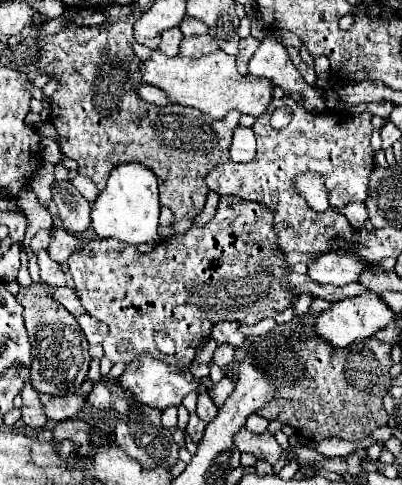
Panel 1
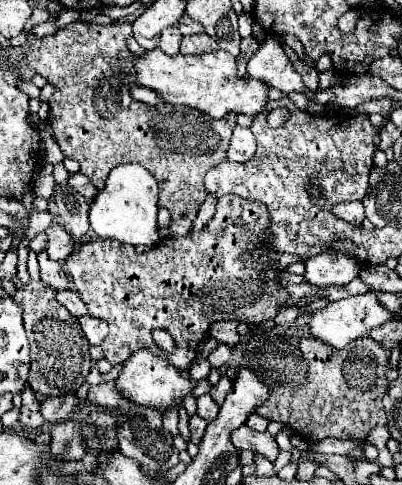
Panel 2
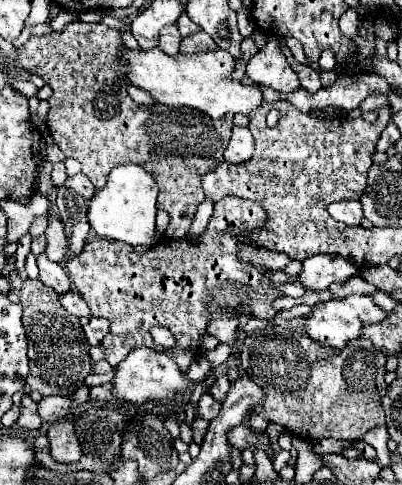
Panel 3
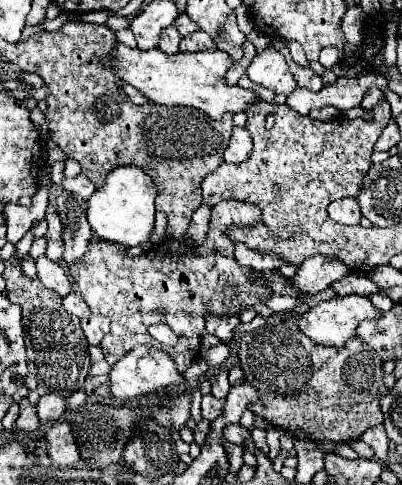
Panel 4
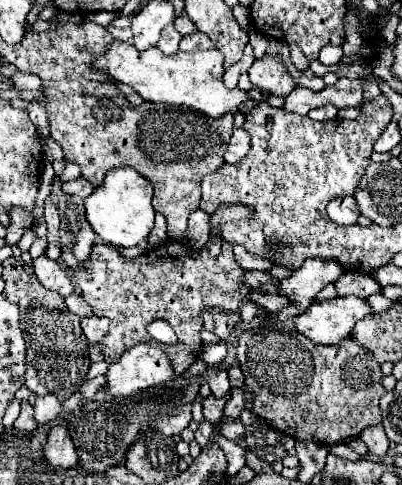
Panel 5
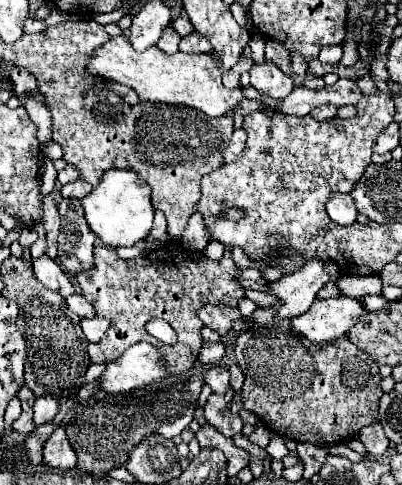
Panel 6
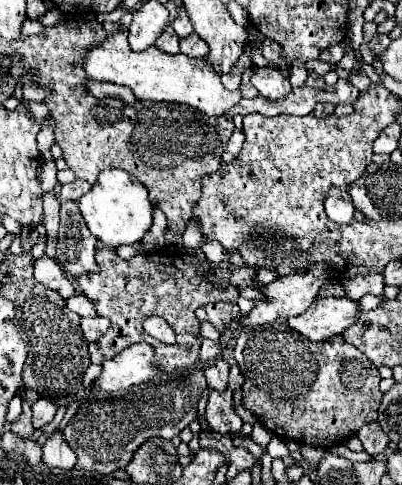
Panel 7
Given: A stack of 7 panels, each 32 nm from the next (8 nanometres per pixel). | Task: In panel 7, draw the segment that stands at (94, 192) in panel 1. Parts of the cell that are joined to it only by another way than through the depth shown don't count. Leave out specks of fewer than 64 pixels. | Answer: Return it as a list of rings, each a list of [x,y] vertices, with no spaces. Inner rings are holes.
[[[76,178],[74,182],[64,184],[64,186],[60,188],[60,200],[62,200],[62,202],[64,202],[64,200],[80,200],[90,188],[92,188],[92,186],[90,186],[88,182]]]

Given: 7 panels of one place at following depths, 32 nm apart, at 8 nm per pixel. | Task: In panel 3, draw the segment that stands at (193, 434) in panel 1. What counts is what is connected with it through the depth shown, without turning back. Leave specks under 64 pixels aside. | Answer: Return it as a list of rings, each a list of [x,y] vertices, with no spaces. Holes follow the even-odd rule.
[[[196,418],[196,420],[192,422],[192,442],[196,442],[196,444],[202,442],[206,428],[208,428],[208,422],[202,420],[202,418]]]

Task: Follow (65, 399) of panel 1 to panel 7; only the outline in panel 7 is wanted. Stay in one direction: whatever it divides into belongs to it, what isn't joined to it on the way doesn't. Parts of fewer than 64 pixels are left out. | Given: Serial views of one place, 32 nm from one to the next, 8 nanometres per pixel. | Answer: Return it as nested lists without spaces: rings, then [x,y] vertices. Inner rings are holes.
[[[38,398],[32,404],[32,412],[34,412],[32,414],[32,424],[34,424],[34,428],[42,428],[44,424],[48,424],[54,418],[56,410],[58,410],[58,406],[52,398]]]

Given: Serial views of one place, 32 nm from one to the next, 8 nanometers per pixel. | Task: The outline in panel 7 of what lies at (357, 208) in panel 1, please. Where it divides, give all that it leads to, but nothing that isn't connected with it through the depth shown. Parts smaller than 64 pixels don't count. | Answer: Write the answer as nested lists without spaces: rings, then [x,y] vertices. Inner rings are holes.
[[[340,190],[328,192],[324,206],[326,206],[326,214],[336,224],[350,224],[354,220],[356,208],[352,204],[352,198],[348,198],[348,192],[340,192]]]

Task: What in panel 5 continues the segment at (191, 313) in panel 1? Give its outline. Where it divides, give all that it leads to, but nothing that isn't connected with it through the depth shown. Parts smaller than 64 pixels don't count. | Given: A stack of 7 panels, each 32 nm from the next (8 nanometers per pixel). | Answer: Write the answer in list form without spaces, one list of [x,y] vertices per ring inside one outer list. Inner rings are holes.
[[[220,204],[218,210],[212,214],[210,240],[202,248],[186,248],[176,244],[174,240],[168,240],[166,244],[152,248],[142,256],[124,258],[116,246],[92,246],[88,262],[72,268],[70,276],[74,282],[78,282],[80,296],[90,304],[92,312],[110,318],[110,330],[100,342],[108,364],[114,364],[122,356],[122,352],[136,344],[152,344],[154,338],[148,334],[146,326],[154,320],[166,320],[174,328],[178,342],[173,346],[160,346],[174,362],[176,372],[184,374],[202,350],[200,330],[204,322],[200,314],[204,310],[214,308],[220,312],[238,312],[246,302],[258,306],[252,300],[254,288],[244,284],[246,270],[240,268],[234,260],[234,246],[220,236],[222,224],[250,220],[252,214],[252,208],[244,204]],[[210,244],[220,244],[222,252],[218,258],[210,256]]]

